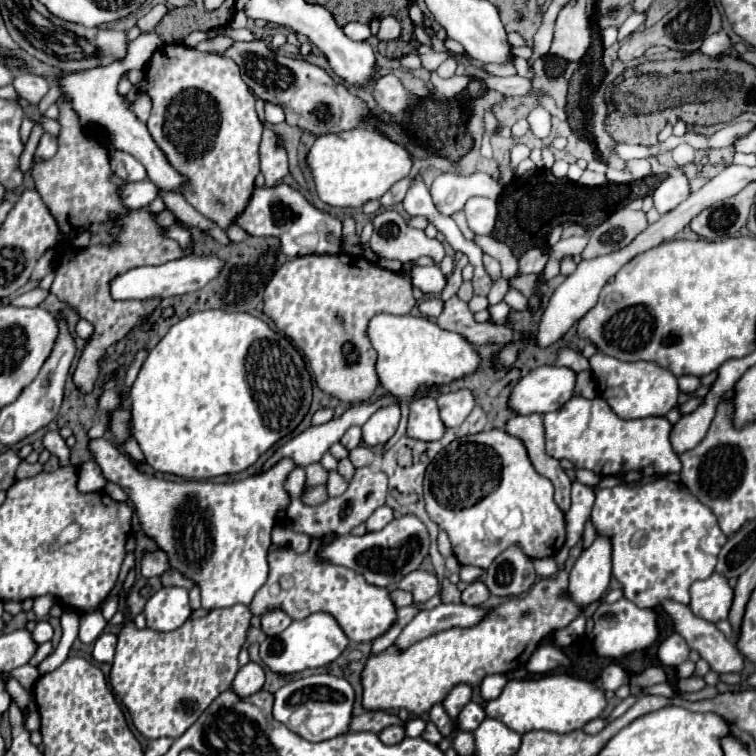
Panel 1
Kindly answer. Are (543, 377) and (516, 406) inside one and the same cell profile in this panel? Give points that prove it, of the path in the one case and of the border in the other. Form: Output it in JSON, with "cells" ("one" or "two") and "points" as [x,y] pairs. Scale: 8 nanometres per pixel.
{"cells":"one","points":[[523,389]]}

